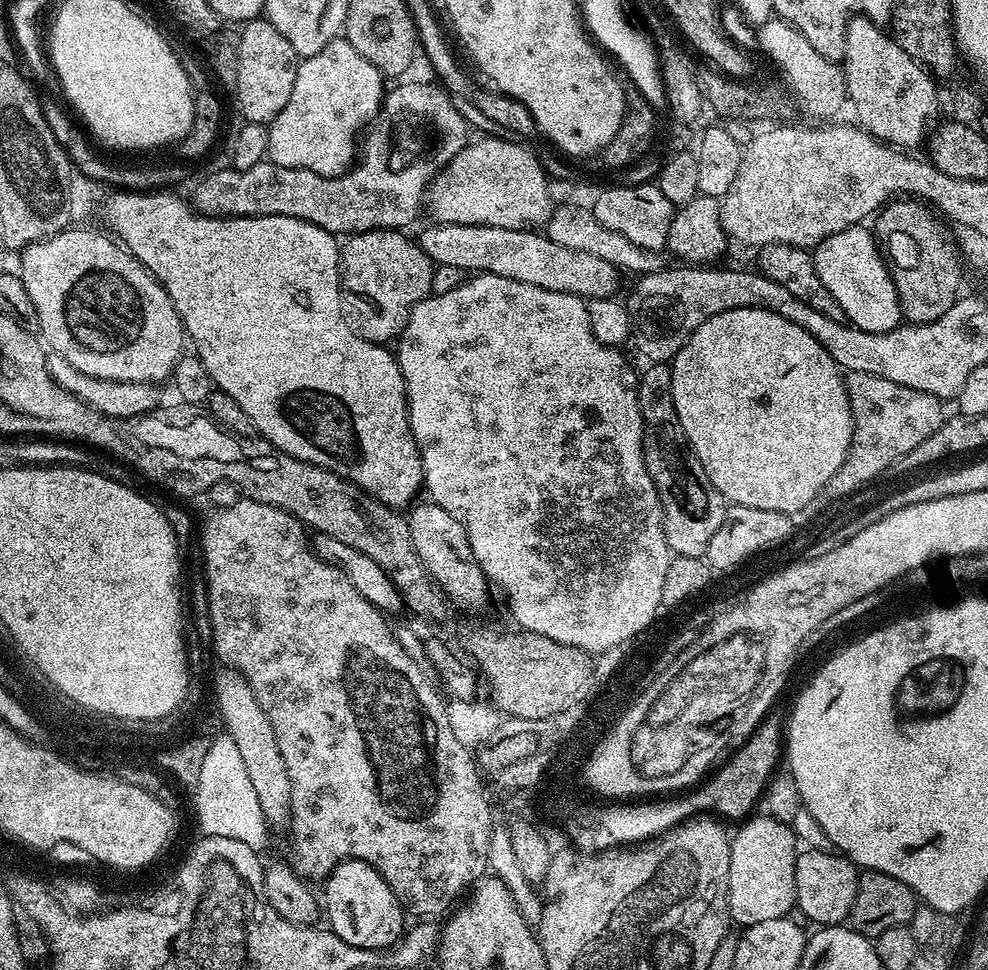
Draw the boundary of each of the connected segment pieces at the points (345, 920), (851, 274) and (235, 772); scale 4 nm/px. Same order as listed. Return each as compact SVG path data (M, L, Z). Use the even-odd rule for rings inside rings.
M343 860L327 877L324 886L322 908L326 913L326 924L335 936L342 938L342 942L355 948L381 950L388 947L391 949L403 937L406 913L390 886L386 886L382 874L378 874L378 870L366 862Z
M853 226L843 228L841 232L835 232L832 236L825 236L815 245L814 251L816 251L816 254L814 252L811 259L822 286L826 290L830 290L834 302L838 302L838 306L842 306L844 320L848 324L866 332L886 332L901 323L899 296L896 293L895 282L892 280L889 265L878 247L877 237L869 229L868 232L864 229L864 226Z
M227 734L220 737L216 746L210 750L204 768L202 768L202 782L198 802L199 821L213 836L234 838L245 842L257 852L263 851L268 840L268 824L254 791L254 784L243 763L242 754L238 746Z

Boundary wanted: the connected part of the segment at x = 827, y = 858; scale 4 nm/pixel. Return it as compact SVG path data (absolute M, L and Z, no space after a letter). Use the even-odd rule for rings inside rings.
M832 850L801 851L796 858L794 878L796 908L802 912L805 921L813 920L816 926L840 926L851 917L860 876L856 865L847 856Z

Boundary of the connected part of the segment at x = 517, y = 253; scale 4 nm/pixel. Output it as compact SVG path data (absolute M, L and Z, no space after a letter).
M437 224L418 236L421 250L432 260L433 265L454 266L463 270L469 268L480 274L491 274L510 278L514 282L526 282L530 286L542 286L544 290L554 290L562 294L574 294L589 300L611 300L620 288L621 269L610 262L598 258L594 254L586 254L582 250L570 250L566 246L558 246L546 234L539 236L539 231L522 228L499 228L489 224Z

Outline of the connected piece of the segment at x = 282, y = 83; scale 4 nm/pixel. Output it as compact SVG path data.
M267 18L247 21L241 28L244 29L239 29L238 32L240 37L238 42L238 74L234 85L236 108L240 111L241 116L239 119L250 124L269 125L274 118L278 118L282 106L286 106L286 101L290 98L290 90L294 90L298 57L294 46L290 46L290 42L286 42L285 36L278 34L278 30L274 30L274 26Z

